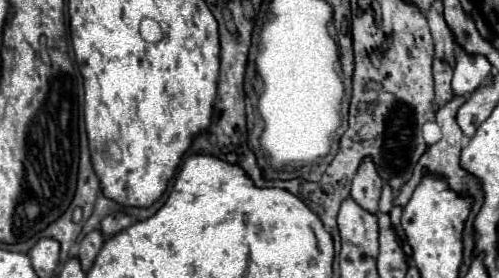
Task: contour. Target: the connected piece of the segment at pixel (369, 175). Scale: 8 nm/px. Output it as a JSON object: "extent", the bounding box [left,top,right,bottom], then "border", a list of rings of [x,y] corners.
{"extent":[350,158,382,214],"border":[[[366,158],[362,162],[362,166],[358,168],[358,174],[352,180],[350,196],[352,196],[352,200],[358,206],[362,206],[364,210],[368,210],[370,214],[378,214],[380,194],[382,194],[382,180],[380,180],[380,176],[378,176],[372,160]]]}

